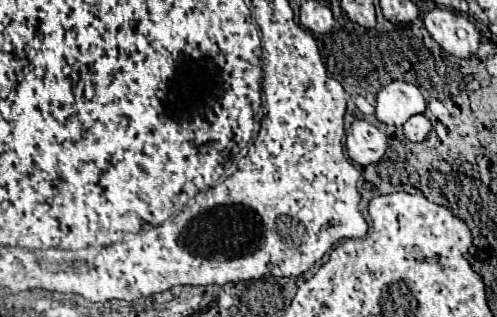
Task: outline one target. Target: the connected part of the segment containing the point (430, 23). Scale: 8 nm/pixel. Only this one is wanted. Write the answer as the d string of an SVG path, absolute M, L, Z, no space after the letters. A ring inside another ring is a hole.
M434 8L424 16L424 24L430 36L452 56L470 58L476 56L480 44L480 30L462 14L448 8Z

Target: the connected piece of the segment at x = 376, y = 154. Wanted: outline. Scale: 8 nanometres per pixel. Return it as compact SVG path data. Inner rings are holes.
M356 120L346 138L348 156L362 166L378 162L388 148L388 138L370 122Z

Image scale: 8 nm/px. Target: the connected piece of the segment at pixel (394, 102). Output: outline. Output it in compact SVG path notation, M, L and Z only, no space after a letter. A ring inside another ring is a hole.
M392 82L384 86L376 96L376 118L382 124L400 128L410 116L426 110L424 96L414 84Z

